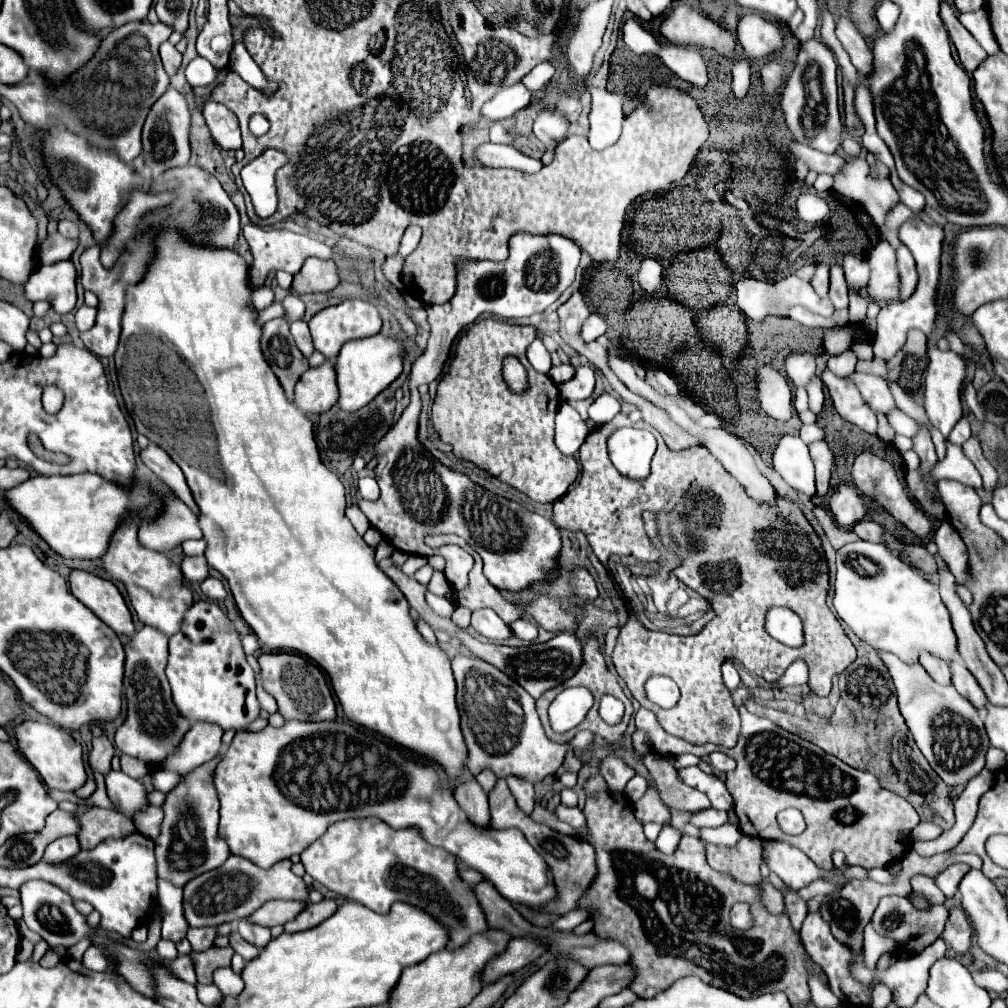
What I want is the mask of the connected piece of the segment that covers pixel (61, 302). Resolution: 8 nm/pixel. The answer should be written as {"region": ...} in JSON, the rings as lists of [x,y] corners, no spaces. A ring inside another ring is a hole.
{"region":[[[71,260],[39,266],[25,284],[25,298],[31,302],[47,300],[57,314],[65,316],[76,306],[76,278]]]}

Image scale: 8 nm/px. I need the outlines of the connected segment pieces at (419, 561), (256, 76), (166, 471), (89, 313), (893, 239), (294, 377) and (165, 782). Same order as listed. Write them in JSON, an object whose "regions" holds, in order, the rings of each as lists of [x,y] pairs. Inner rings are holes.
{"regions":[[[[410,554],[408,560],[401,567],[403,573],[408,576],[413,576],[414,573],[425,564],[428,563],[428,558],[416,554]]],[[[241,42],[233,44],[229,68],[235,70],[243,80],[249,82],[249,85],[262,91],[267,96],[272,95],[277,90],[277,83],[267,80],[263,70],[253,62],[253,58],[249,56],[249,52],[245,50],[245,46]]],[[[149,444],[149,448],[141,450],[141,460],[199,516],[199,506],[193,500],[193,494],[187,486],[181,468],[167,456],[163,448],[157,448],[157,444]]],[[[81,306],[75,314],[75,320],[77,320],[77,328],[79,332],[85,332],[89,330],[93,324],[95,324],[95,308],[89,308],[89,306]]],[[[895,204],[887,214],[885,214],[885,238],[893,244],[893,246],[897,246],[899,244],[899,240],[897,240],[897,230],[899,230],[899,226],[905,222],[905,220],[909,220],[913,216],[913,212],[909,212],[909,208],[905,208],[903,204]]],[[[285,318],[269,320],[263,326],[261,350],[273,374],[281,382],[285,396],[293,400],[293,386],[297,384],[299,376],[309,368],[309,364],[307,358],[301,356],[301,352],[297,350]]],[[[155,770],[153,772],[153,786],[161,792],[169,792],[169,788],[175,788],[181,782],[181,776],[169,770]]]]}

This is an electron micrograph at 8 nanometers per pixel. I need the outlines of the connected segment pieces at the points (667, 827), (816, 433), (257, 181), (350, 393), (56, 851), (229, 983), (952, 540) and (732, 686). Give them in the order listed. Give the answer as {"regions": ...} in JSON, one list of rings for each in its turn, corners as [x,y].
{"regions":[[[[663,824],[663,830],[659,832],[659,836],[657,836],[657,840],[655,840],[655,846],[657,846],[663,854],[671,854],[671,852],[677,848],[681,836],[683,836],[681,830],[677,830],[677,828],[671,826],[671,824]]],[[[809,424],[809,426],[803,426],[801,428],[801,434],[799,436],[803,438],[803,442],[811,444],[813,440],[821,440],[823,438],[823,430],[817,424]]],[[[265,150],[261,156],[251,160],[243,168],[243,184],[245,190],[249,192],[255,212],[261,218],[267,218],[277,210],[277,194],[275,194],[275,204],[267,204],[267,186],[273,184],[275,190],[275,170],[281,168],[287,162],[287,156],[279,150]]],[[[383,334],[343,344],[339,356],[335,358],[335,372],[339,386],[337,406],[345,412],[357,412],[359,408],[367,406],[381,390],[385,390],[401,374],[403,354],[405,354],[403,344],[399,340],[385,338]]],[[[63,836],[47,846],[47,850],[43,854],[43,862],[63,864],[65,860],[71,860],[77,852],[79,852],[79,844],[69,844],[69,836]]],[[[231,966],[217,968],[213,972],[213,982],[223,992],[223,996],[237,996],[243,990],[243,980],[239,974],[233,972]]],[[[943,520],[941,526],[935,530],[933,540],[939,548],[937,556],[949,566],[949,570],[953,572],[957,582],[963,584],[967,578],[967,548],[965,548],[959,532],[947,520]]],[[[727,660],[727,662],[723,664],[723,682],[725,682],[725,686],[727,686],[731,692],[739,688],[741,678],[739,678],[739,672],[735,670],[735,666],[733,666],[731,660]]]]}

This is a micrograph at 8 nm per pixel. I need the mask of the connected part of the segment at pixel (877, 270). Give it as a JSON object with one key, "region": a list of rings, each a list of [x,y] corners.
{"region":[[[881,240],[869,254],[871,276],[867,282],[867,296],[875,302],[891,302],[897,298],[897,266],[895,248]]]}

